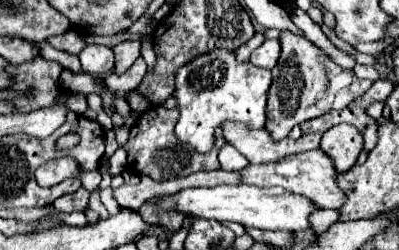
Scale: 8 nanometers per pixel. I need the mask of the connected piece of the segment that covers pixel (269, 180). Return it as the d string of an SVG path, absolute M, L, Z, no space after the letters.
M309 150L303 154L291 154L275 164L263 164L263 166L245 166L243 170L243 182L255 184L255 186L281 186L285 190L291 190L293 194L301 194L311 198L317 206L323 208L341 208L347 200L343 190L337 184L337 170L335 162L323 154L323 150Z

